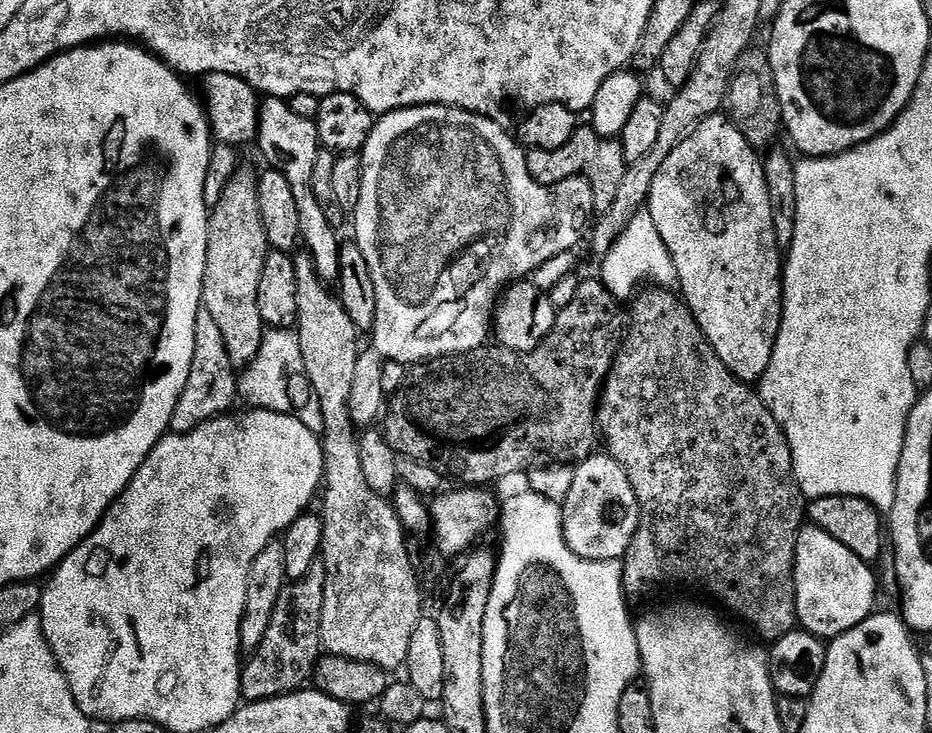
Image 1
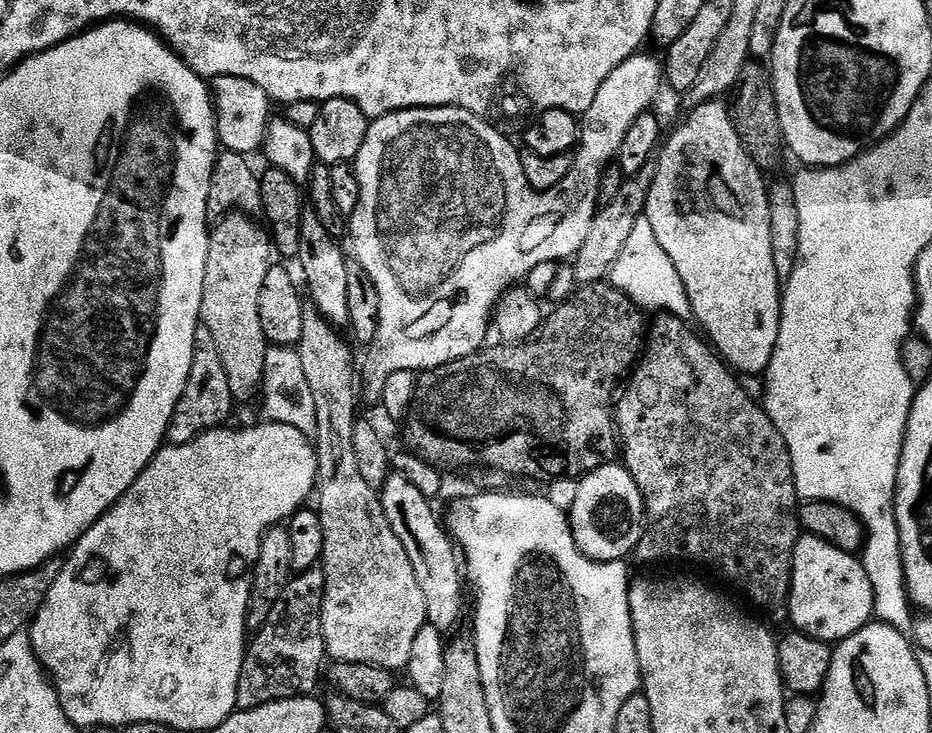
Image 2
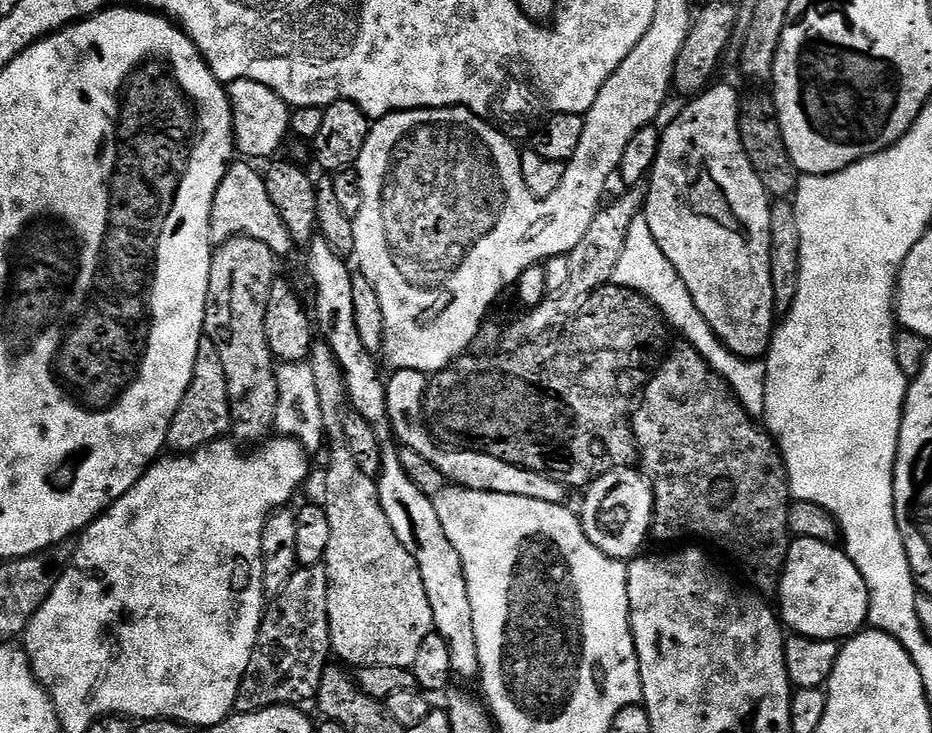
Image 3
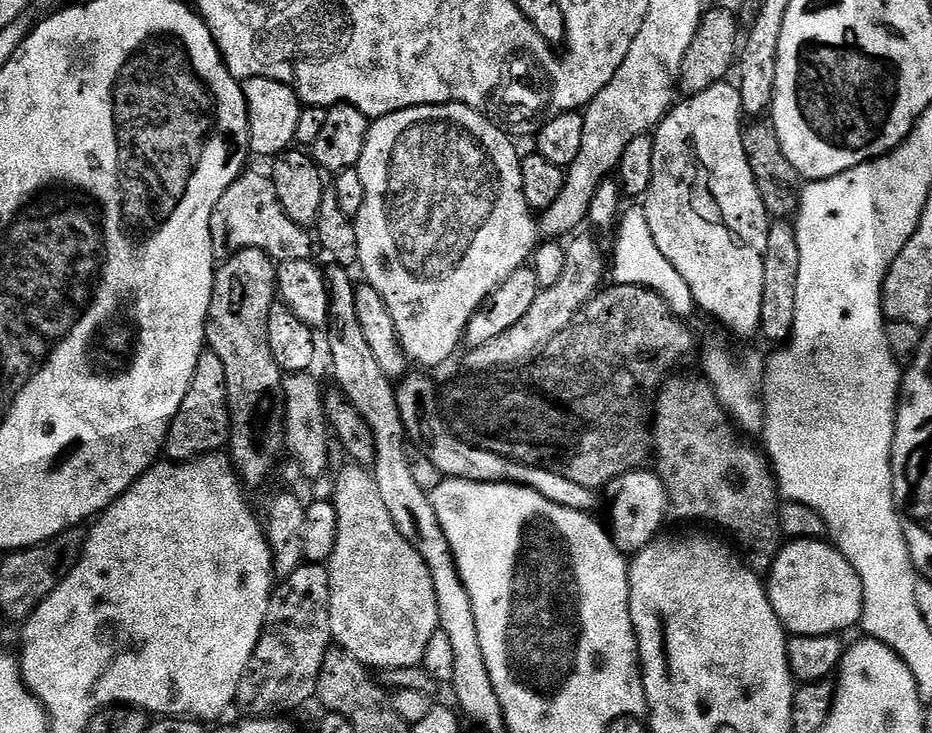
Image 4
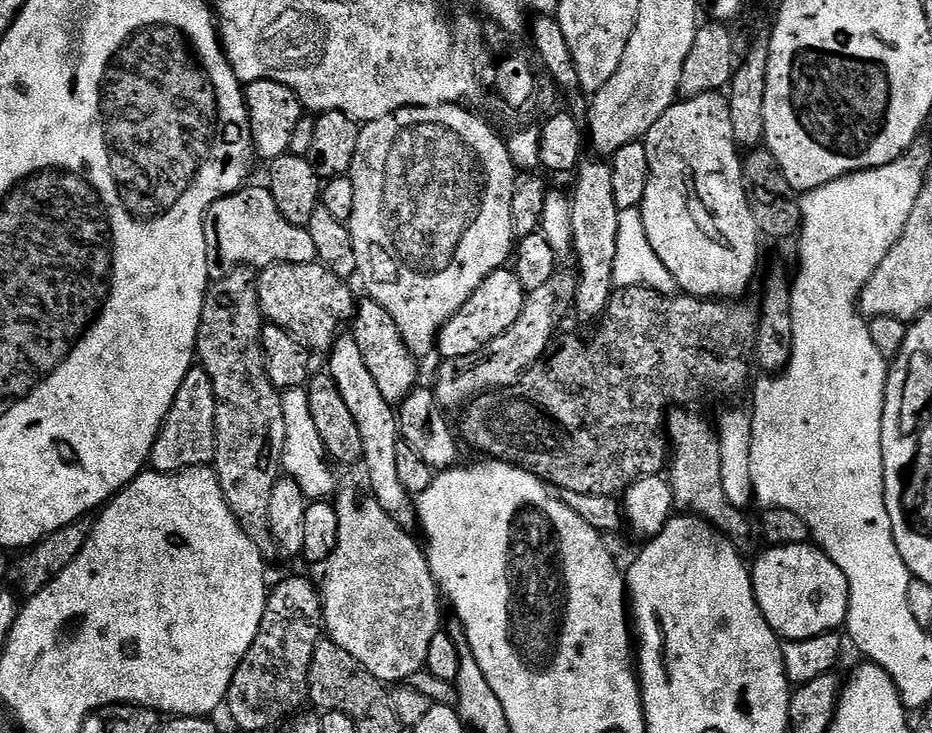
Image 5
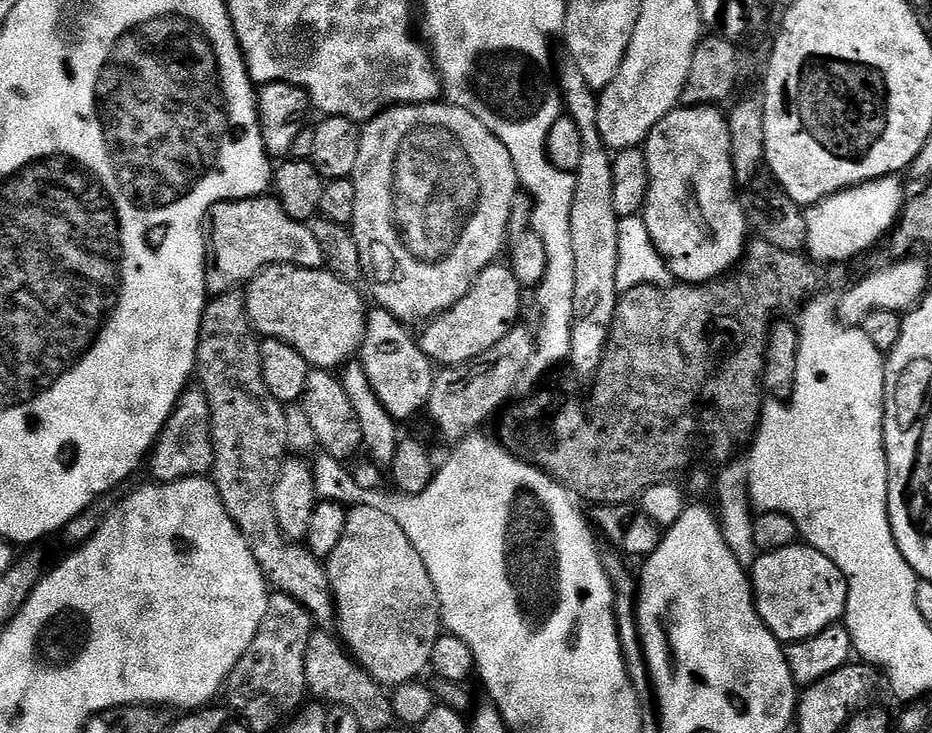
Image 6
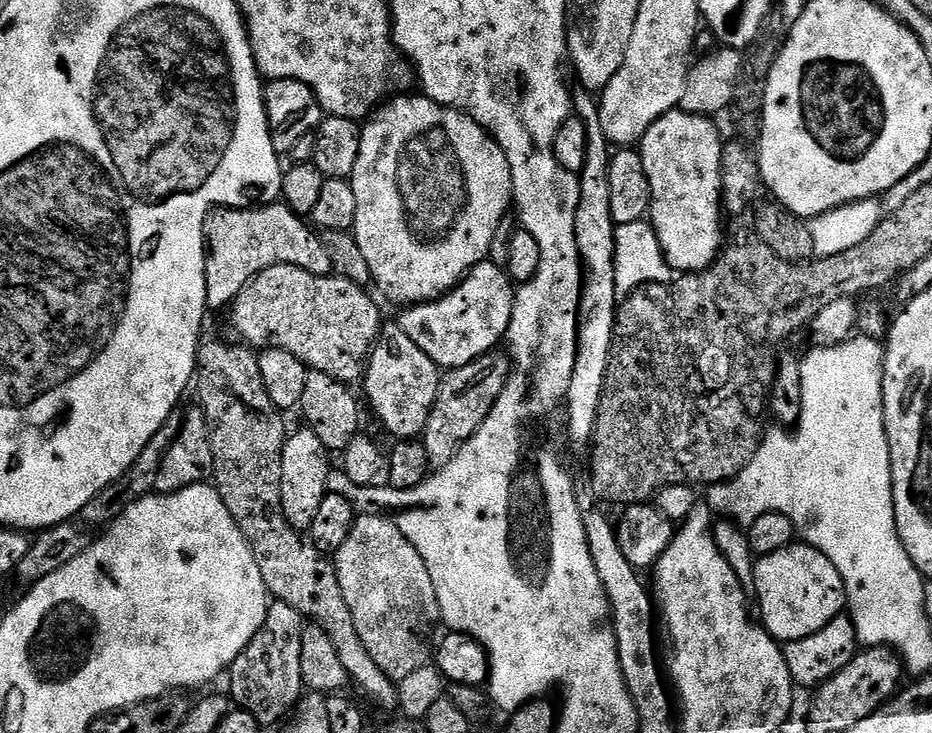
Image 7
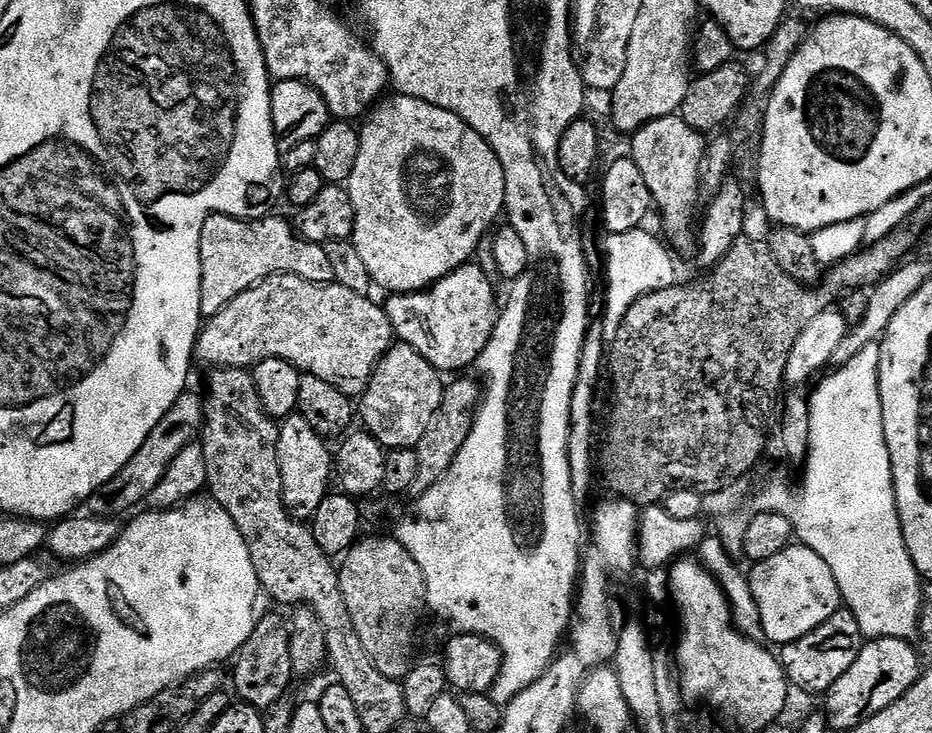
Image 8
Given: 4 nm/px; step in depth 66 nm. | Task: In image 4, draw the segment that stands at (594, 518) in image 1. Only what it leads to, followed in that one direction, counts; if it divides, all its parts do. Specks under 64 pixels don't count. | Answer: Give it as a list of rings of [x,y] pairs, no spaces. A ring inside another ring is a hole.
[[[653,471],[627,472],[617,480],[611,480],[606,489],[608,495],[608,520],[612,523],[612,540],[615,551],[621,554],[641,552],[647,544],[657,539],[664,524],[664,512],[669,511],[668,496],[660,479]]]

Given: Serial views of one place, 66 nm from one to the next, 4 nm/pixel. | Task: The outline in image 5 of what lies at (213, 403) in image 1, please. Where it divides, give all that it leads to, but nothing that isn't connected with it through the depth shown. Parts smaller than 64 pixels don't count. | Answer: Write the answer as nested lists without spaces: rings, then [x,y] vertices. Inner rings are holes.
[[[194,366],[186,374],[172,408],[164,419],[164,425],[156,435],[152,447],[150,464],[158,472],[185,472],[188,468],[202,468],[211,465],[216,459],[216,391],[210,374],[203,366]]]

